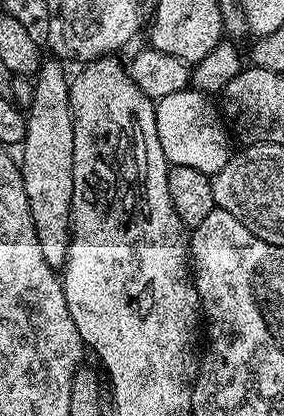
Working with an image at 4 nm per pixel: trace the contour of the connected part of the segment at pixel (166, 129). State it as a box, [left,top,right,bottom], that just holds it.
[155,87,233,175]

